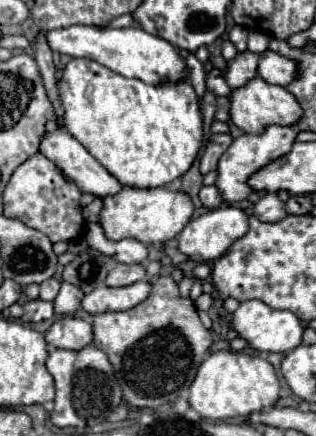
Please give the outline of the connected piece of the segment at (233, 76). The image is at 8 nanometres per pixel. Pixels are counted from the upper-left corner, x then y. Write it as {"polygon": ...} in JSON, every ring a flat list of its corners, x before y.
{"polygon":[[245,50,239,52,235,56,235,60,229,62,229,70,225,74,225,80,229,84,229,88,239,88,243,86,247,80,251,80,257,74,257,62,259,62,259,54]]}

